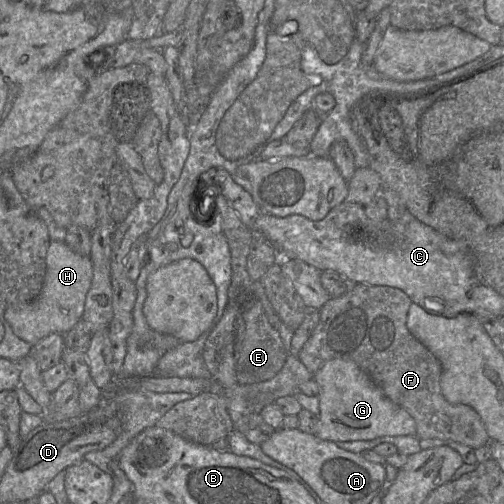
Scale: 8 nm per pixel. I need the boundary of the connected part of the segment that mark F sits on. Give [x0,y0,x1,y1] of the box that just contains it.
[297,284,490,450]

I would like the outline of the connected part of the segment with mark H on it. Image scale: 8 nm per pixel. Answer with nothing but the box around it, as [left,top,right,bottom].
[4,241,92,345]

